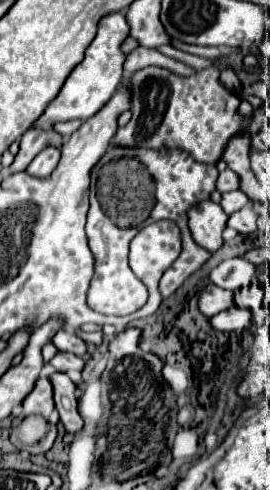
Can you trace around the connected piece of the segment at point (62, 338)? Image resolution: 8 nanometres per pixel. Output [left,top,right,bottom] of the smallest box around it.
[52,330,86,356]

